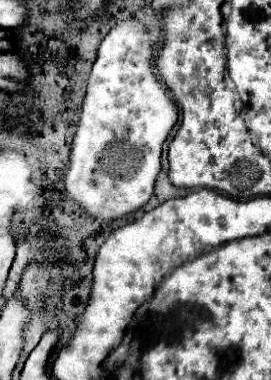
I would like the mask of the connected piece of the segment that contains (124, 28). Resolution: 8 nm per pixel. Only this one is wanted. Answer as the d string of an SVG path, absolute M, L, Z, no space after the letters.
M130 17L126 21L120 21L106 37L104 41L100 43L100 49L98 49L98 59L94 61L92 65L92 71L90 71L90 79L88 79L88 89L86 89L86 97L84 97L84 103L82 103L82 113L80 113L80 123L78 123L78 131L74 135L74 141L72 141L72 151L70 151L70 163L68 163L68 173L66 173L66 179L64 179L64 185L66 185L66 197L70 201L74 201L86 215L102 221L102 223L110 223L110 221L116 221L116 219L122 219L134 211L138 211L142 205L146 205L154 193L154 181L160 173L160 155L162 155L162 145L164 141L168 139L170 135L170 129L176 125L178 121L178 111L176 111L176 105L172 103L172 99L164 93L162 85L156 81L154 73L152 73L152 55L154 55L154 43L156 39L152 35L148 35L146 31L146 25L142 21L138 21L136 17Z

